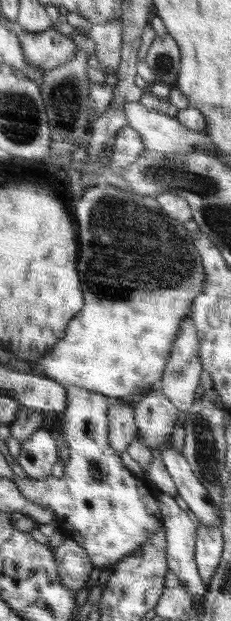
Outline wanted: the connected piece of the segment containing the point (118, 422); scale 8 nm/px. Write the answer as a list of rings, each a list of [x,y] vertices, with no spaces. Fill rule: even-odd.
[[[128,400],[111,401],[107,420],[109,444],[111,449],[121,456],[128,450],[137,432],[133,405]]]

